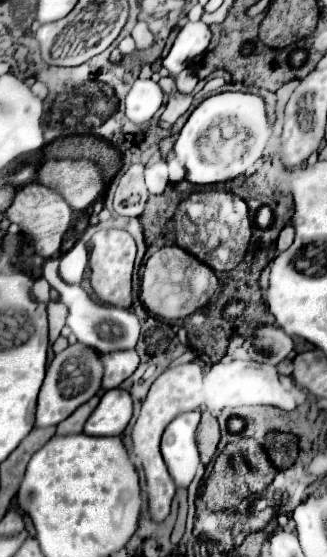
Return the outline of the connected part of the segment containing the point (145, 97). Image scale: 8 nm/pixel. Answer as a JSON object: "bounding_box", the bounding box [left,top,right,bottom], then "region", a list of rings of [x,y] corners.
{"bounding_box":[126,80,162,122],"region":[[[136,80],[126,96],[126,116],[136,122],[148,122],[162,106],[162,88],[154,80]]]}

